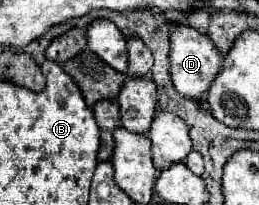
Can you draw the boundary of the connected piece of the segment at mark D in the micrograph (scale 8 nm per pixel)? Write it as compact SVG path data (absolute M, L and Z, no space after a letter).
M177 25L171 35L171 79L179 95L187 99L197 99L201 101L203 95L207 95L209 83L217 77L217 71L221 69L223 57L215 49L213 41L207 35L201 35L197 29L189 25Z

